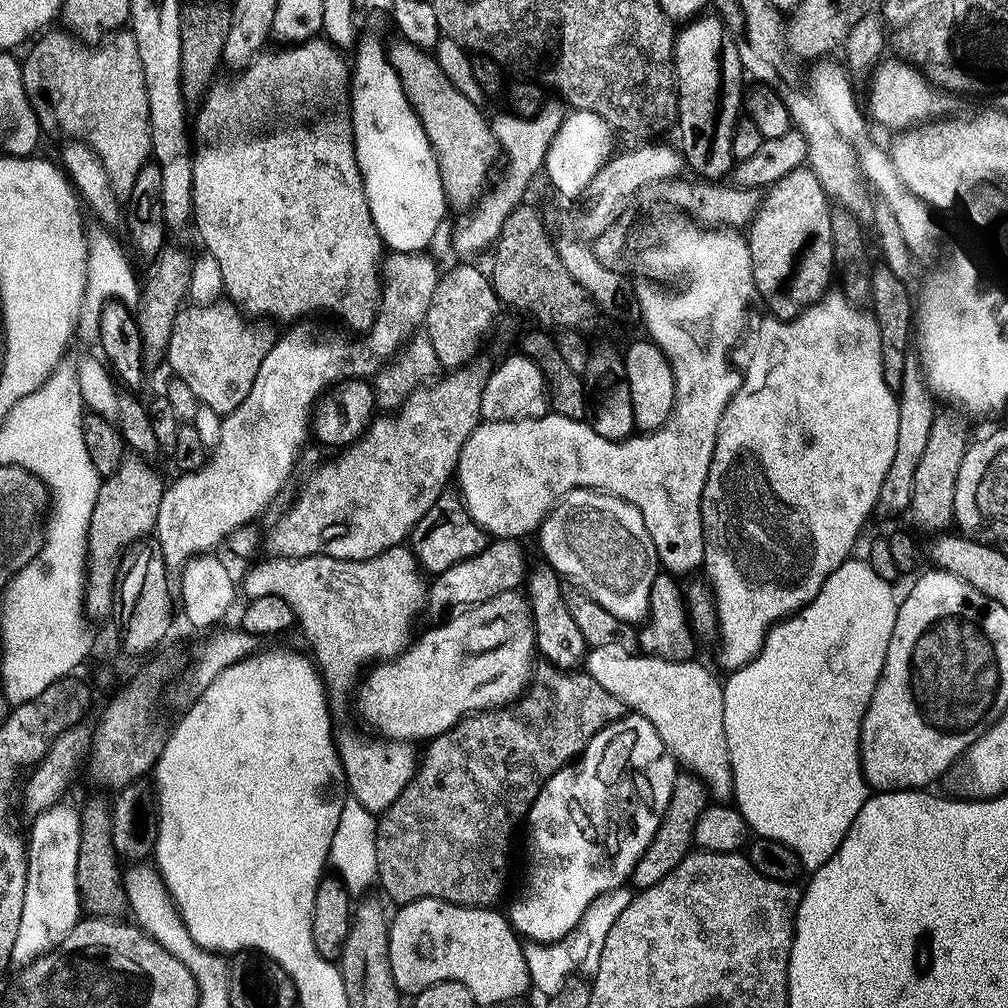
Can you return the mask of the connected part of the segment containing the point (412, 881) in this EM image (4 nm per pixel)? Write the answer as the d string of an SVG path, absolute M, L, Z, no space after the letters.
M540 662L535 665L524 695L513 700L511 704L466 715L450 730L446 730L440 736L433 736L427 741L428 749L419 757L411 782L404 787L402 794L398 794L398 798L394 798L394 802L388 809L379 813L376 821L378 884L384 887L384 892L393 900L393 905L409 904L422 898L445 900L463 908L486 908L495 905L495 900L503 894L504 887L508 884L508 855L512 852L512 835L515 834L519 824L521 827L525 823L528 811L532 809L532 803L538 798L544 784L559 768L569 767L581 755L582 746L588 744L590 738L598 734L598 730L610 726L615 720L622 719L625 714L626 709L622 701L614 698L610 690L598 686L598 682L594 682L594 678L589 676L587 671L565 670L547 662Z

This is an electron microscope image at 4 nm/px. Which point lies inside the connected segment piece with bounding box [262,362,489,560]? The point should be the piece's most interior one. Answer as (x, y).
(367, 500)

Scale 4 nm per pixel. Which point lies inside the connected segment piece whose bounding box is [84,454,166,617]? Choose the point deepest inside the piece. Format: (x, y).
(126, 509)

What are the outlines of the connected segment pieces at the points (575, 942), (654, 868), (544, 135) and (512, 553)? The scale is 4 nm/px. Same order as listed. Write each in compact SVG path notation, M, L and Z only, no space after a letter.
M621 886L610 890L606 894L602 894L592 903L578 923L574 926L574 930L570 930L560 940L551 942L528 942L524 944L524 957L528 963L528 973L532 979L531 987L537 988L541 992L541 997L549 998L556 996L563 990L564 986L575 977L575 972L581 972L584 978L591 977L598 970L598 962L602 958L602 946L606 946L606 934L610 934L610 926L614 926L614 922L618 922L618 914L622 914L622 910L626 910L626 906L630 906L634 892L631 887Z
M677 771L662 822L654 838L650 838L650 846L646 846L642 858L638 858L632 871L630 884L633 889L649 888L662 882L662 878L666 878L666 874L670 874L670 870L674 870L674 866L678 866L678 862L682 862L682 858L686 858L693 851L694 826L698 826L698 814L702 814L702 810L706 810L709 803L708 787L693 772Z
M545 99L542 110L535 115L520 116L515 112L492 116L489 124L492 133L501 146L505 157L508 156L506 173L500 178L500 183L493 181L486 193L477 197L473 203L471 212L463 213L452 228L452 248L460 255L460 258L468 258L487 245L488 247L500 236L502 226L506 218L510 216L518 205L525 203L527 192L534 180L534 176L543 171L543 164L547 154L547 148L553 141L558 123L556 116L555 99Z
M512 538L493 539L478 554L437 573L429 585L429 607L452 608L448 610L472 607L497 597L500 593L519 589L525 581L528 565L526 566L524 554L517 544L519 543Z

